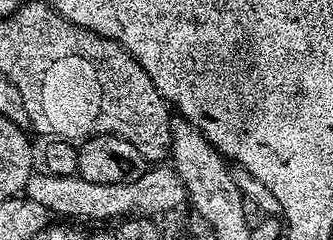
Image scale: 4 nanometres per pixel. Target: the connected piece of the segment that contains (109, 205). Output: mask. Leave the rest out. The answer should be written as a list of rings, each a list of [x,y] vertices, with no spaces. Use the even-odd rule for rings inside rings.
[[[160,163],[148,168],[142,179],[134,183],[90,183],[82,176],[59,177],[47,171],[33,172],[28,179],[26,195],[34,203],[42,203],[49,214],[60,219],[78,217],[82,221],[112,221],[130,216],[155,218],[185,204],[186,194],[182,179],[171,164]]]

